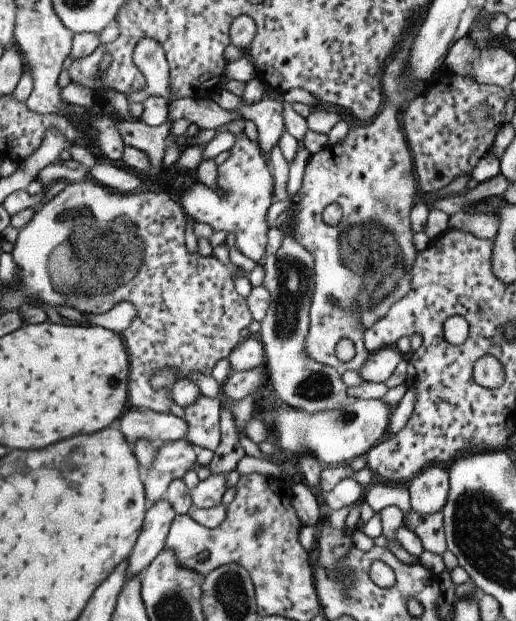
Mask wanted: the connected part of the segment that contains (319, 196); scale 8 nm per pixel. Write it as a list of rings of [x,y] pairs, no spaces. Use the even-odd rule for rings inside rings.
[[[409,29],[381,69],[383,103],[375,121],[349,129],[339,145],[331,145],[309,157],[297,191],[301,201],[291,205],[293,237],[311,255],[315,269],[305,351],[315,363],[331,367],[339,375],[343,371],[359,373],[369,357],[363,347],[363,331],[377,323],[409,291],[411,267],[417,255],[409,213],[415,205],[417,179],[399,125],[399,111],[419,93],[415,93],[411,81],[403,85],[399,79],[405,71],[415,35]],[[331,203],[337,203],[341,209],[341,221],[335,227],[325,225],[321,217],[323,209]],[[339,339],[349,339],[355,347],[355,355],[347,363],[335,357],[333,349]]]

